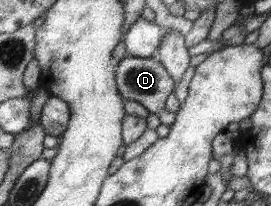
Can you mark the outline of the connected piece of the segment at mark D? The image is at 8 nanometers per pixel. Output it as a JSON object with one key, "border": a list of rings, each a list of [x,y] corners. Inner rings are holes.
{"border":[[[125,56],[118,66],[118,87],[123,98],[142,104],[151,114],[157,114],[161,124],[171,126],[176,114],[165,109],[174,80],[156,56],[137,58]]]}

